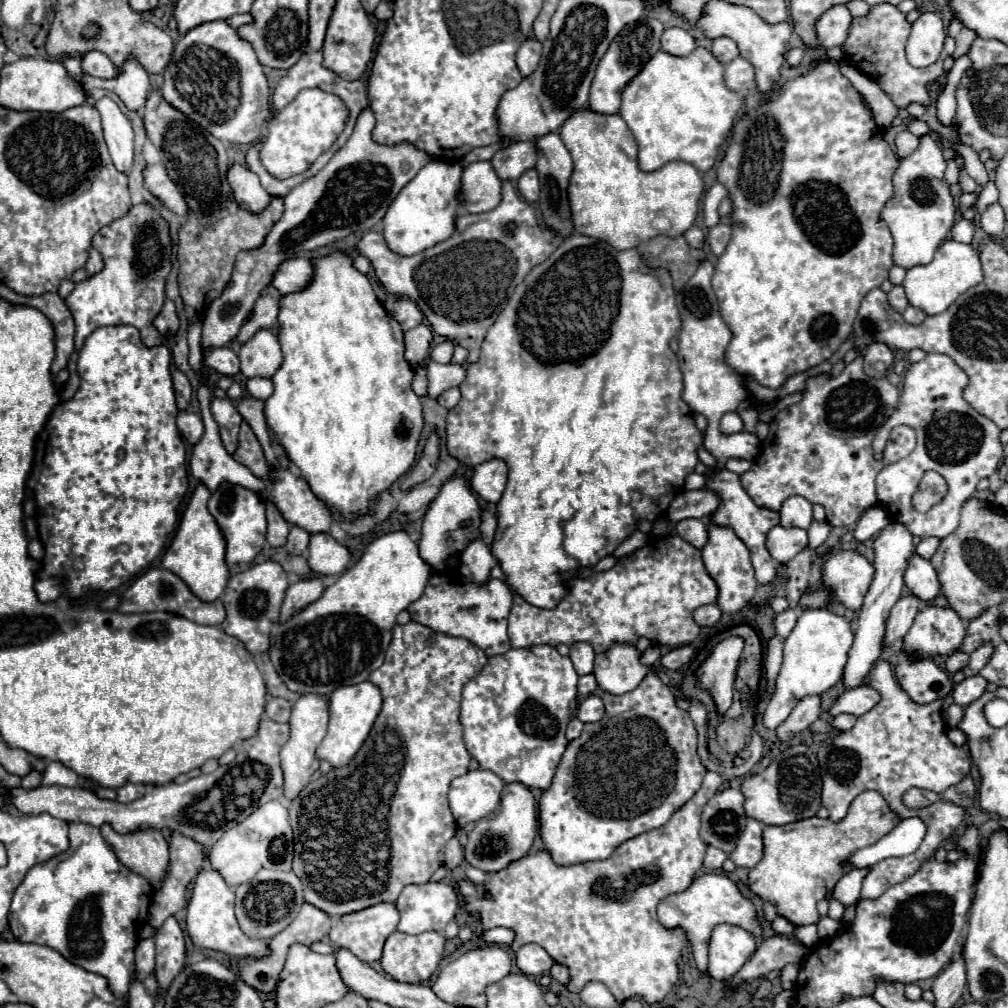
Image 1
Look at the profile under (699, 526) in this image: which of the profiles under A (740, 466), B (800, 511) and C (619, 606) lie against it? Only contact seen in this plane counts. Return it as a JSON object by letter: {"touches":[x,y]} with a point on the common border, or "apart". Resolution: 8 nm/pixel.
{"A":"apart","B":"apart","C":{"touches":[687,540]}}

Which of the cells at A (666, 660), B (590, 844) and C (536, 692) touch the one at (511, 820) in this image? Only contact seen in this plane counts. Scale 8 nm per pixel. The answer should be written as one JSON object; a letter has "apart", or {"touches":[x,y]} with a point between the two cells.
{"A":"apart","B":{"touches":[536,815]},"C":{"touches":[520,783]}}

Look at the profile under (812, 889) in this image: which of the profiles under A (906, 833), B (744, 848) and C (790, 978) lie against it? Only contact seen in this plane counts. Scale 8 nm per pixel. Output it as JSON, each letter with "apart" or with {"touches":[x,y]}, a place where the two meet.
{"A":{"touches":[871,844]},"B":{"touches":[763,850]},"C":"apart"}

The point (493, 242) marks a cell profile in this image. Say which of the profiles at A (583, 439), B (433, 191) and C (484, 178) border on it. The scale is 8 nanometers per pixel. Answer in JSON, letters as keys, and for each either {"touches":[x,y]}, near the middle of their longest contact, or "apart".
{"A":{"touches":[486,332]},"B":{"touches":[422,250]},"C":{"touches":[488,210]}}

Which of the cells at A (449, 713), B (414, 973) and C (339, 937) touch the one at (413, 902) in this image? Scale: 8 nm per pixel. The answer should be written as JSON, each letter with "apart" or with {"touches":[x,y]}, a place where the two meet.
{"A":{"touches":[410,884]},"B":{"touches":[418,932]},"C":{"touches":[398,915]}}

